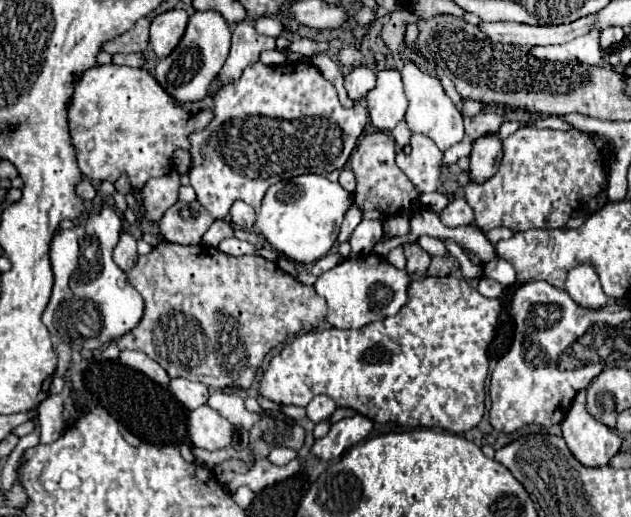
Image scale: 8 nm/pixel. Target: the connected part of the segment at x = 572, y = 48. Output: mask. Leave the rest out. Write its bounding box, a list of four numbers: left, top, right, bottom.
[529,29,603,65]

